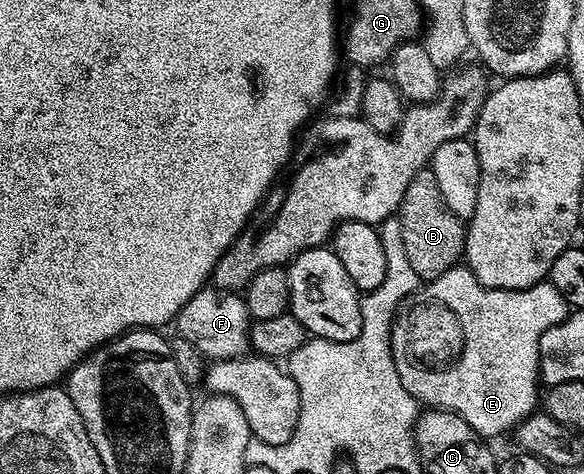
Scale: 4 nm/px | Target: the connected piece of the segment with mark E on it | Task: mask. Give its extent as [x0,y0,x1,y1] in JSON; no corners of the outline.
[390,267,568,439]

